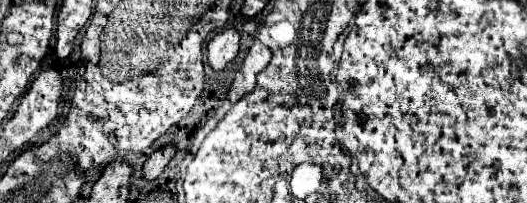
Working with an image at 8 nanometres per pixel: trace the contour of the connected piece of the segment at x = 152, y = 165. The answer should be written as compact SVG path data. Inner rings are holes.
M167 145L167 147L163 147L163 149L155 151L153 155L149 155L149 159L147 159L147 161L145 161L145 165L143 165L141 177L143 177L143 179L147 179L147 181L157 179L157 177L163 173L165 165L173 159L173 155L175 155L175 149L173 149L171 145Z

